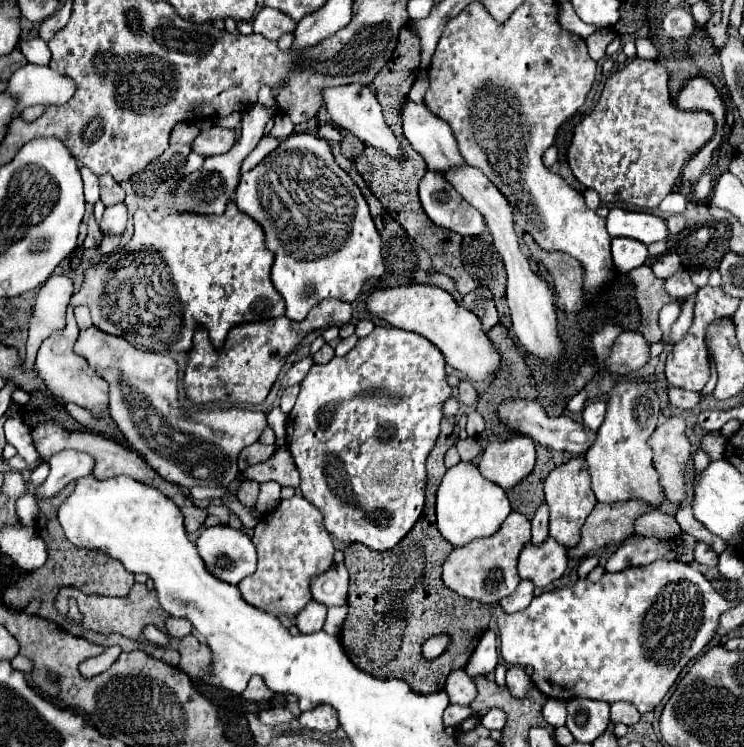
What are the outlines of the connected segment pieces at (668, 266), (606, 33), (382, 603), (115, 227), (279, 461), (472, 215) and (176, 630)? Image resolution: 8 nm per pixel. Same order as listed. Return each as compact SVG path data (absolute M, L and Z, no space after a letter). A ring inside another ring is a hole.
M670 252L664 254L664 256L660 256L660 258L656 260L656 264L652 266L654 274L656 274L658 278L662 278L662 280L674 276L674 272L678 272L680 268L682 268L682 264L680 264L678 254L670 254Z
M602 28L602 30L598 30L594 36L590 36L590 38L586 40L590 56L592 56L596 62L598 62L600 58L604 58L606 46L608 46L614 38L616 38L616 32L612 32L610 28Z
M454 418L442 420L442 432L438 438L438 444L432 448L426 470L428 470L428 482L426 482L426 506L414 528L404 536L402 542L398 542L392 550L370 550L362 544L350 544L346 554L346 570L350 572L350 590L348 590L348 616L342 624L342 646L350 660L364 670L366 674L374 678L400 678L410 684L410 688L418 694L434 694L444 688L444 682L448 674L456 668L466 668L476 644L480 642L480 636L488 630L490 614L482 610L482 604L476 600L466 600L458 596L456 592L450 592L442 584L442 564L452 552L452 544L438 532L434 524L434 506L436 506L436 490L440 486L442 476L446 474L444 466L444 454L452 446L456 436L456 422ZM390 612L398 612L398 648L394 648L394 656L386 660L386 664L370 664L370 636L374 632L380 632L380 628L386 628L390 624ZM438 634L446 634L452 638L452 646L438 656L436 660L424 660L420 654L422 644ZM358 640L366 640L366 648L358 644Z
M112 204L104 210L100 230L104 234L122 234L126 228L126 204Z
M286 448L282 452L276 452L274 456L270 456L268 460L264 460L260 464L248 466L242 472L242 478L244 480L256 480L256 482L274 480L280 486L292 486L292 488L300 486L298 470L294 468L294 460Z
M426 172L420 180L418 194L426 216L436 226L462 236L478 236L482 232L482 214L470 206L440 172Z
M168 618L166 620L166 630L168 630L170 636L182 638L182 636L188 636L192 632L192 624L186 618Z

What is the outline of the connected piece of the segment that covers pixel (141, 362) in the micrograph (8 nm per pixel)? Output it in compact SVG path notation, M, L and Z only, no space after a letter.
M88 328L82 330L78 336L78 342L74 350L84 356L90 364L90 368L104 378L110 384L110 412L116 424L120 426L122 434L130 442L130 446L144 456L144 460L160 472L166 480L174 480L176 484L184 488L192 486L212 486L212 488L228 488L232 480L238 476L238 454L242 448L258 442L260 434L268 426L266 414L264 412L252 412L252 410L214 410L214 412L198 412L192 416L180 416L176 412L178 406L178 376L176 372L176 362L168 356L154 354L154 352L144 352L134 348L128 340L122 340L120 336L106 334L98 328Z

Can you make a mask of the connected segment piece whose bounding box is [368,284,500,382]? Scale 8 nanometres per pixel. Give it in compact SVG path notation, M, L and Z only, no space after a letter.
M418 284L372 290L368 294L368 310L394 328L416 332L428 338L444 354L446 364L458 370L460 376L468 378L470 382L486 382L500 370L500 354L496 352L488 336L482 332L478 316L456 304L456 300L440 288Z

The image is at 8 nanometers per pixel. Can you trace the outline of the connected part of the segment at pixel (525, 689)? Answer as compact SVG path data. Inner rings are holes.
M510 666L508 668L508 674L506 674L506 684L510 688L510 692L516 696L516 698L522 698L522 696L528 696L528 692L532 690L532 678L524 672L524 668L518 668L518 666Z

